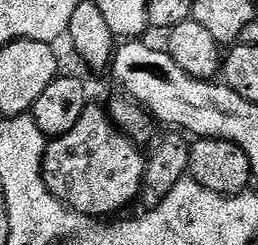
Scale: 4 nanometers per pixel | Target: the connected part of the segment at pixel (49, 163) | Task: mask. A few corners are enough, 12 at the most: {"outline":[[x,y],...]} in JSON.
{"outline":[[88,105],[48,142],[43,180],[78,215],[140,198],[147,159]]}

